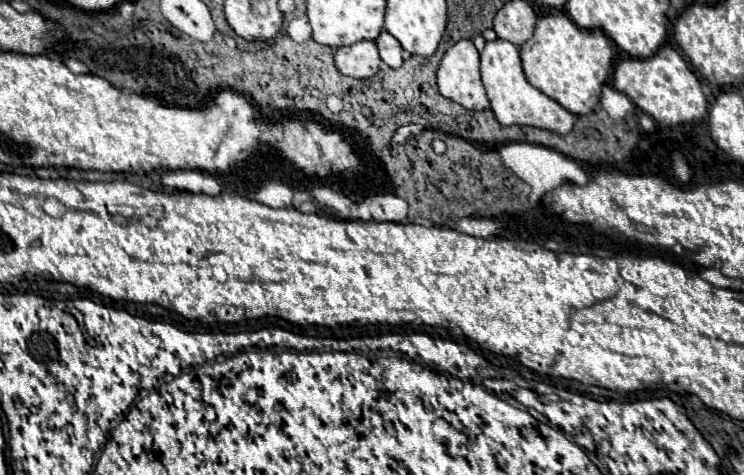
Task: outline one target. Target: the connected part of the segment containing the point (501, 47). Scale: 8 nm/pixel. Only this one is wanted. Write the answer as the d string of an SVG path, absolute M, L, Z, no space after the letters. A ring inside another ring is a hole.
M499 38L485 44L485 50L481 52L481 80L487 90L491 110L499 120L499 124L503 126L525 124L525 126L551 130L557 134L571 132L575 116L525 80L525 74L521 70L521 60L519 60L519 48L515 44Z

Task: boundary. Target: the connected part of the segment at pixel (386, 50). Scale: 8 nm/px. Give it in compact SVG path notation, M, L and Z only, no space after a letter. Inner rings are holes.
M381 32L377 38L377 48L379 48L379 56L381 60L389 66L389 68L399 68L403 64L401 58L401 44L397 38L393 38L389 32Z

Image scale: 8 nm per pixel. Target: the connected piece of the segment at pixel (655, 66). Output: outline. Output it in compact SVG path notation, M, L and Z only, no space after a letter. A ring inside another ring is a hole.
M671 46L659 48L651 58L623 60L615 68L615 88L629 96L637 108L653 116L663 126L677 126L683 122L697 122L707 114L707 98L701 92L697 76L689 70L685 60Z

